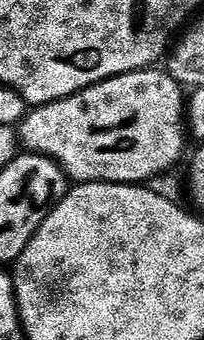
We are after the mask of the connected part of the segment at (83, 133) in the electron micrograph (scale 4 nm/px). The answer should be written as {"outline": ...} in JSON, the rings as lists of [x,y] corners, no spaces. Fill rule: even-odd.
{"outline":[[[150,68],[147,70],[133,70],[130,74],[120,74],[114,78],[108,78],[106,82],[96,82],[94,86],[89,86],[85,90],[80,90],[70,98],[61,98],[57,102],[52,102],[46,106],[34,106],[26,113],[19,123],[19,142],[28,153],[42,154],[53,159],[61,165],[65,172],[65,177],[74,183],[83,182],[119,182],[122,184],[145,184],[148,178],[153,178],[156,174],[161,174],[164,170],[175,165],[181,158],[181,153],[185,150],[185,140],[187,141],[186,127],[186,103],[187,98],[182,87],[178,86],[168,72],[161,68]]]}

